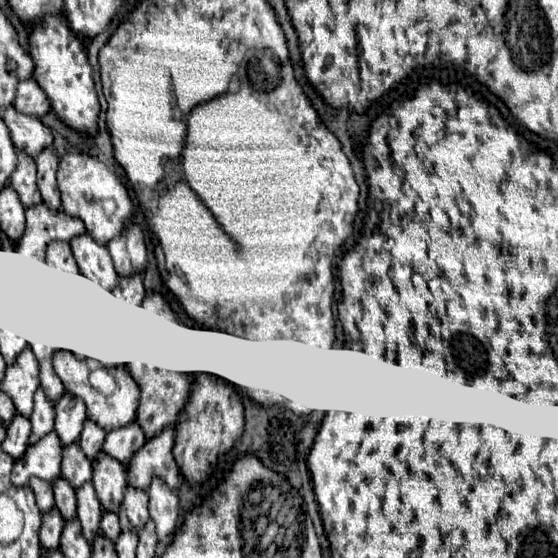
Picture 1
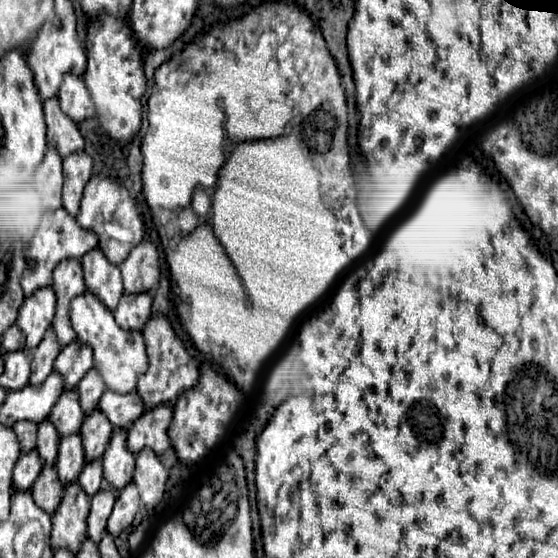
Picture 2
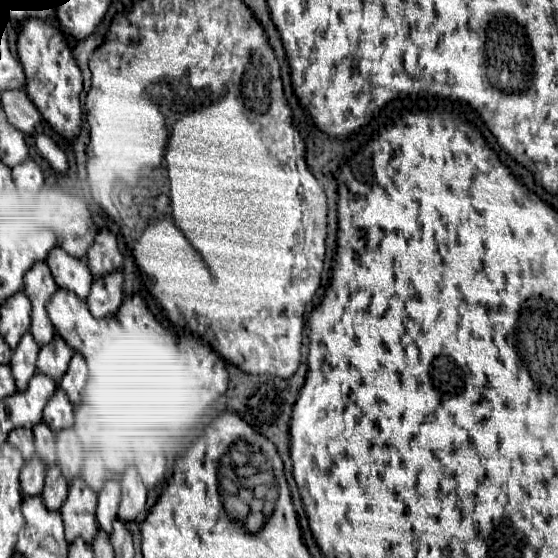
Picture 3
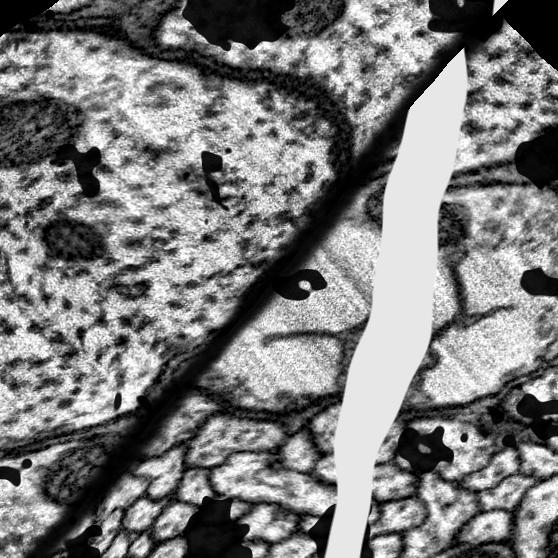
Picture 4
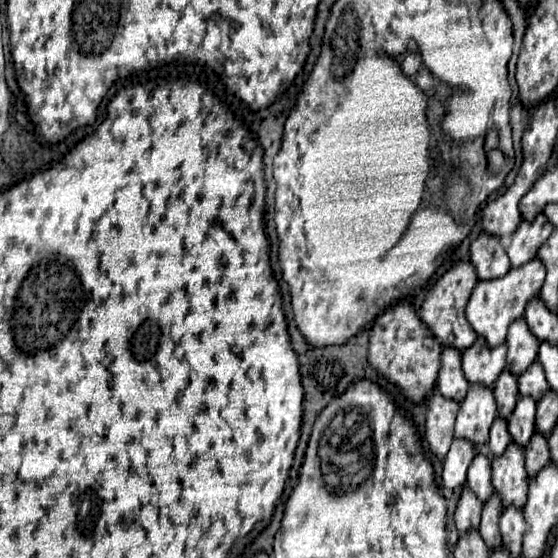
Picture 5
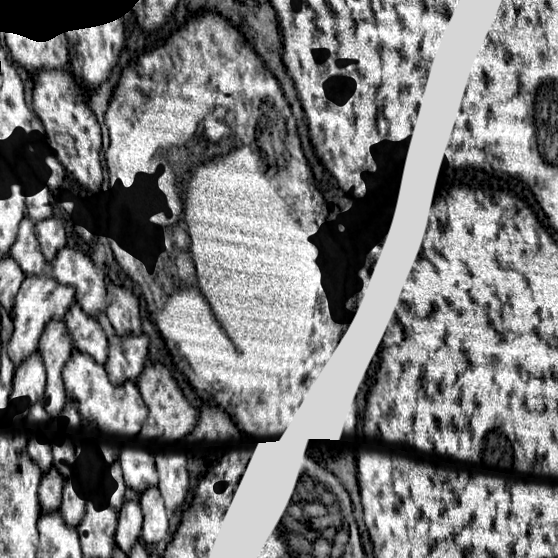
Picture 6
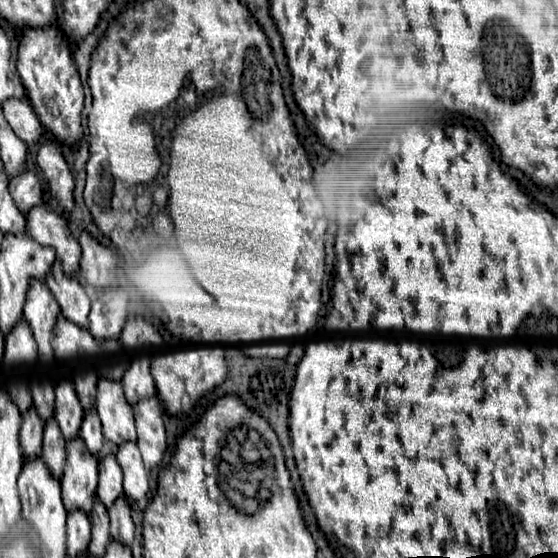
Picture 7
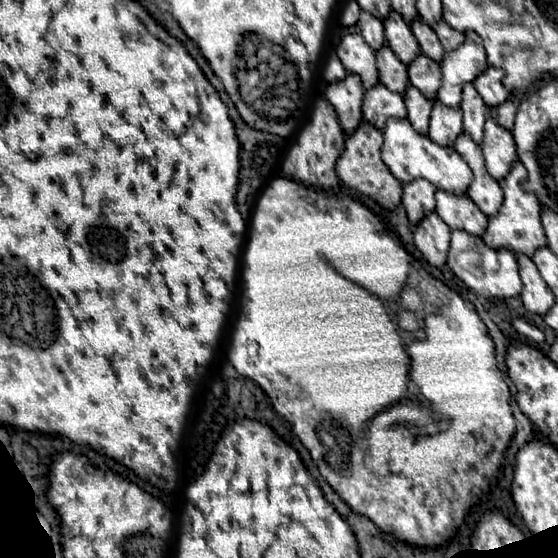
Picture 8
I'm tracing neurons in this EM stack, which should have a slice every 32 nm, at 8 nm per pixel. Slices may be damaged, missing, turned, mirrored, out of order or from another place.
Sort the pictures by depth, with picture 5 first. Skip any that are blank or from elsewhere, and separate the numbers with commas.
5, 7, 6, 3, 8, 2, 4, 1

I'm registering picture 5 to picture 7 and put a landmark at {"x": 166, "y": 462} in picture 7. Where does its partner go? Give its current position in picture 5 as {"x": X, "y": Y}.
{"x": 424, "y": 451}

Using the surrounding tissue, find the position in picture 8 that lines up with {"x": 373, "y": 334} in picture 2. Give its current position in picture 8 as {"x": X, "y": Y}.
{"x": 198, "y": 294}

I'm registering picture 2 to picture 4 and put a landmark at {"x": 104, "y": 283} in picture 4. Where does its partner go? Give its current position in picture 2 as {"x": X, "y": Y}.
{"x": 381, "y": 418}

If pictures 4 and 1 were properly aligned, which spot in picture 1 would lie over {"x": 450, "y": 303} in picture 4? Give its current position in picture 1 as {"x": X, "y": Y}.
{"x": 201, "y": 113}

